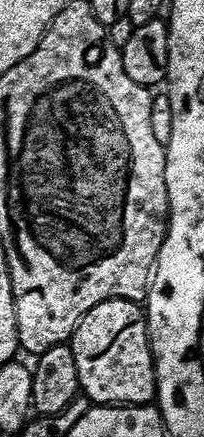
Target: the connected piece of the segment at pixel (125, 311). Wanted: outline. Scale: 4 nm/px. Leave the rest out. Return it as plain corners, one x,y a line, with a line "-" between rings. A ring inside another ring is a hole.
109,298
92,308
80,320
70,338
69,346
76,356
76,372
81,393
94,404
150,404
156,398
154,357
150,351
150,334
146,330
143,307
127,298

